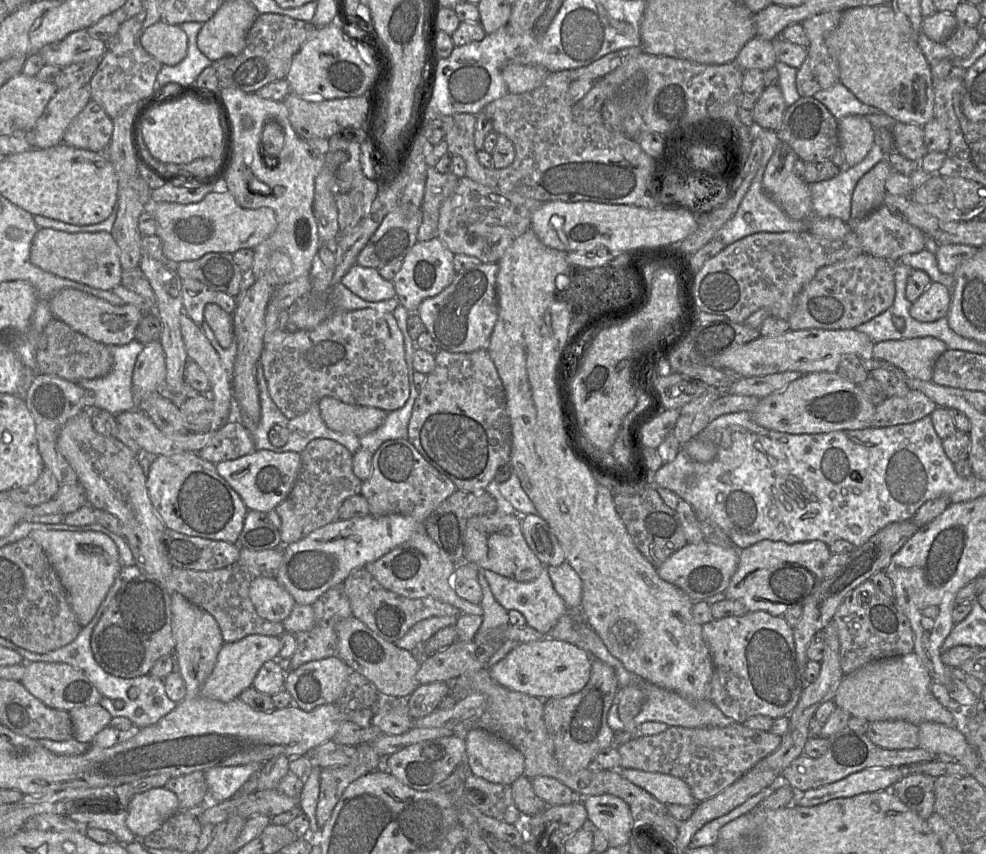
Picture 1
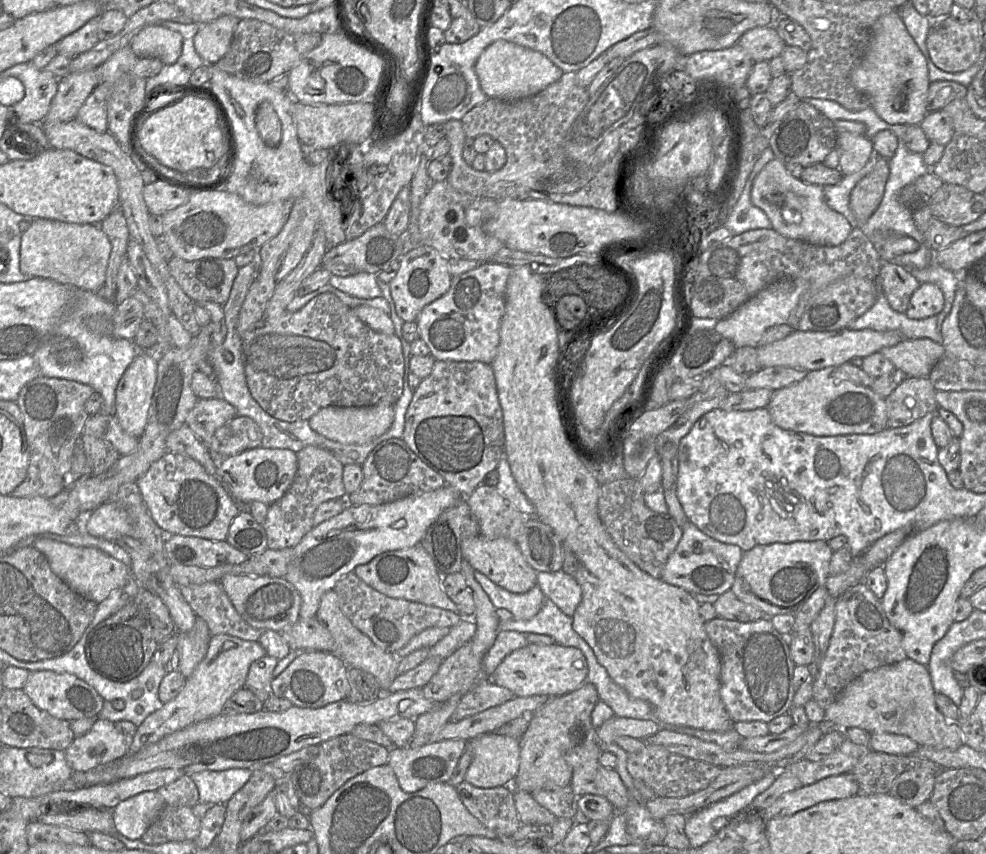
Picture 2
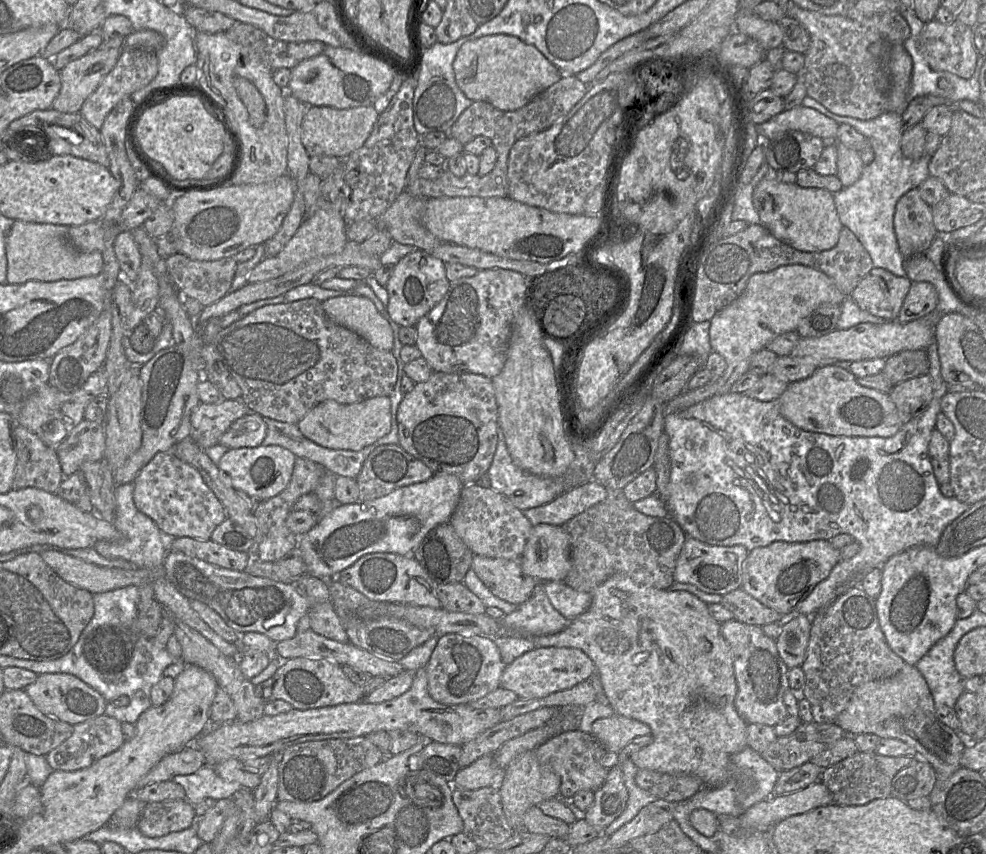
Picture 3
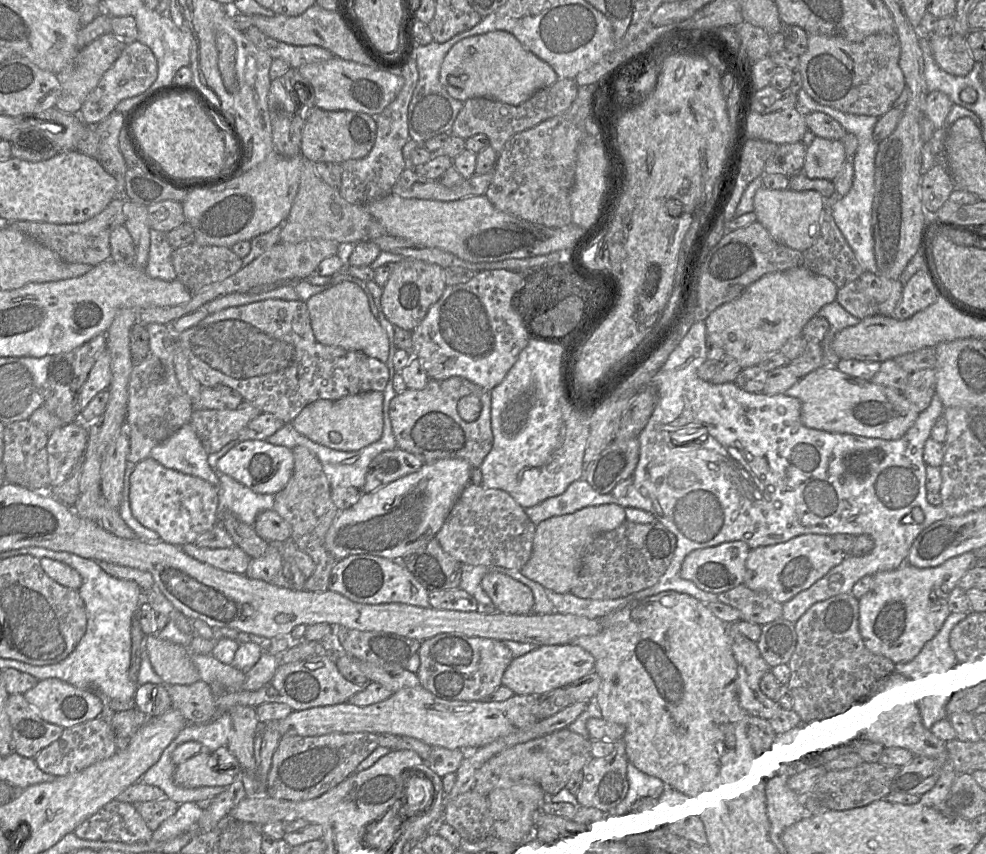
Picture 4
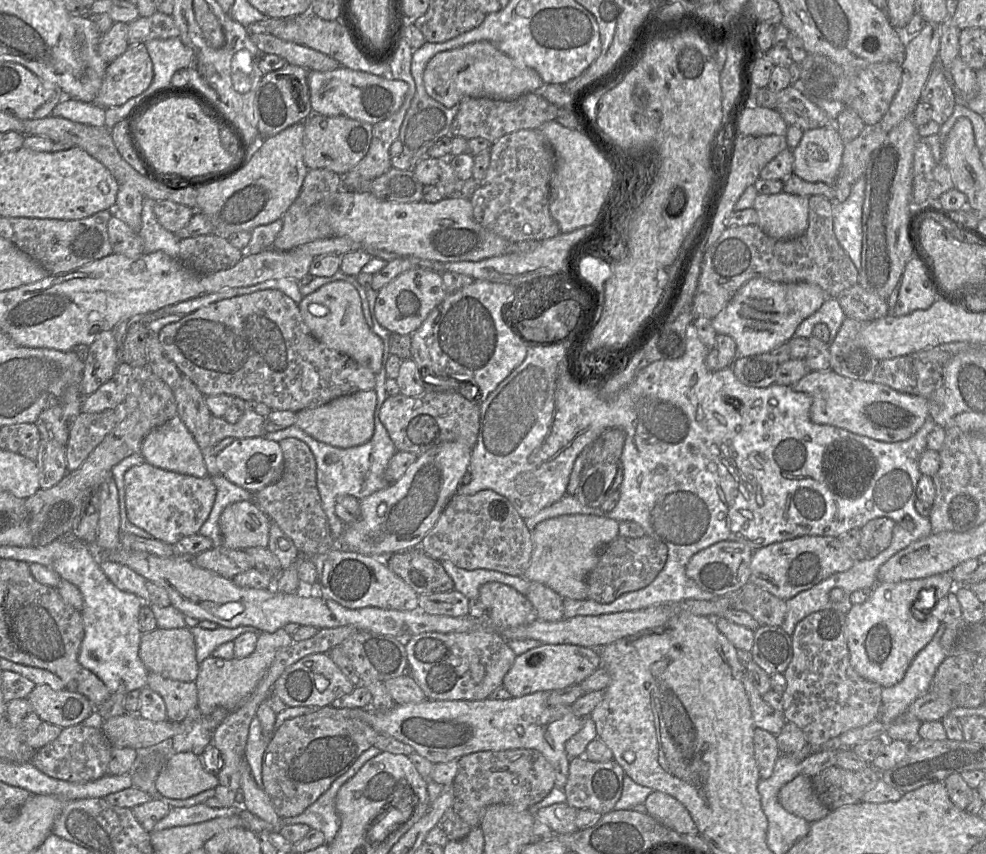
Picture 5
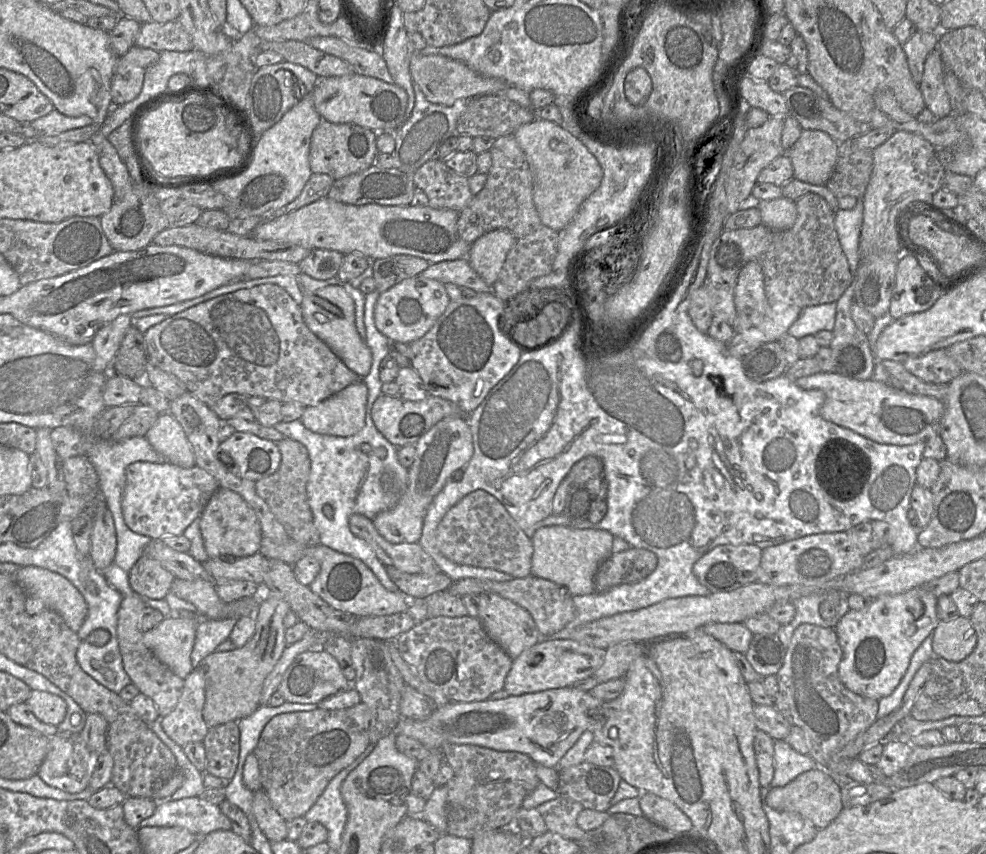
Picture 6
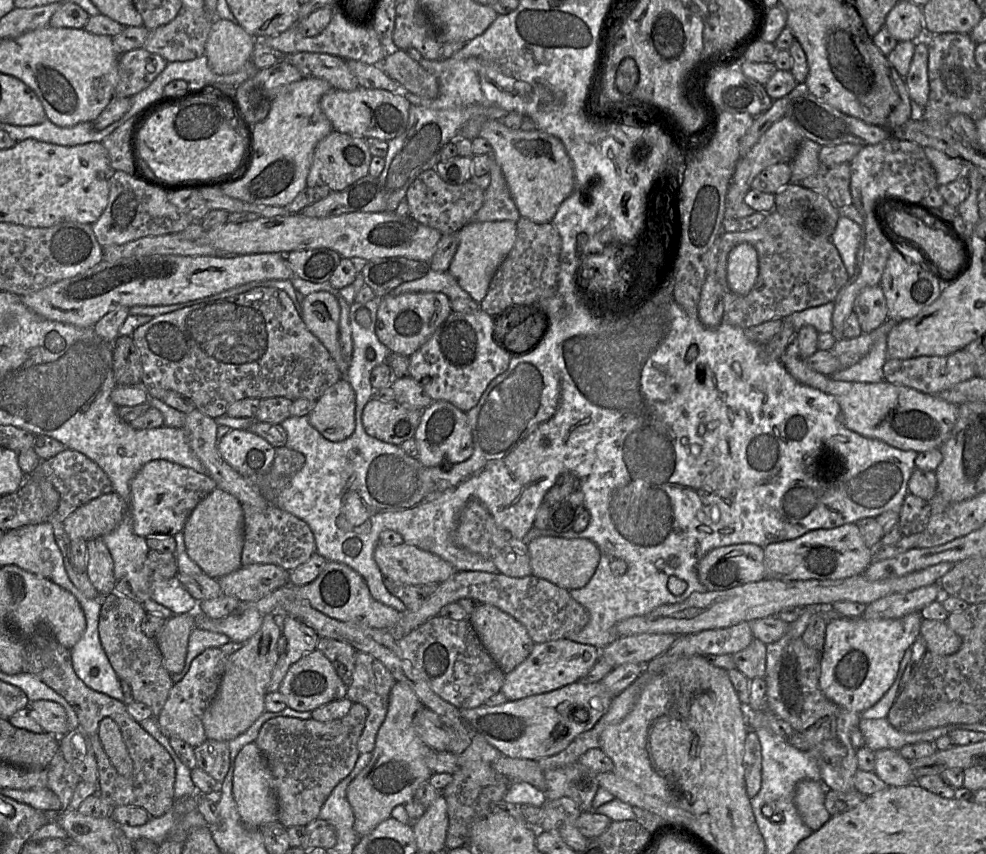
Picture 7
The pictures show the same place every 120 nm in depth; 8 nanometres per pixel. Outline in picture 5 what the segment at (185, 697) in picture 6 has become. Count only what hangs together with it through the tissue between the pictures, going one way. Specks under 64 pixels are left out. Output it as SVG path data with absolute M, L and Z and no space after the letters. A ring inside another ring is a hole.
M196 707L182 721L184 731L171 738L175 753L192 752L199 755L211 743L212 732L200 723L201 715L202 713Z

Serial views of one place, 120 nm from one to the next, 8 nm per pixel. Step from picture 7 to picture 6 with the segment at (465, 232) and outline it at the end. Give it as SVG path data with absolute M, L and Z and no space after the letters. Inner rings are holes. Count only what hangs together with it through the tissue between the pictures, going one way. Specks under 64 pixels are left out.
M493 230L471 244L467 260L474 271L492 286L504 264L508 252L517 239L507 230Z

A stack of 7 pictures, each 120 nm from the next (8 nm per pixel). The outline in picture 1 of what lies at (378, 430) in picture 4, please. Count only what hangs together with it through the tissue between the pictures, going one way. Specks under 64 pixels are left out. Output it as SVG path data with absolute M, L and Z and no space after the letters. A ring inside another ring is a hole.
M333 397L318 402L321 417L331 430L357 436L377 429L386 419L386 411L362 405L350 405Z

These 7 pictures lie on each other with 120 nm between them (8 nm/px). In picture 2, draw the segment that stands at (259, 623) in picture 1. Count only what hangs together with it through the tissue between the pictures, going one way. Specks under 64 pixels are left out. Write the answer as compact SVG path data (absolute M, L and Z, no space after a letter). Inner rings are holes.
M219 581L181 586L180 592L196 616L206 621L211 635L227 634L242 640L258 641L266 631L251 627L241 618Z

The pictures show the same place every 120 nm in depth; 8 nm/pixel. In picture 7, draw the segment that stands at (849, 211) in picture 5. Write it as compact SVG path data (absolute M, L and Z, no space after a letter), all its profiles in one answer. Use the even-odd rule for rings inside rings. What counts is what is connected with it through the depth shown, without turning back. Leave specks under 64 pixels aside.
M840 216L831 241L837 248L849 278L853 276L856 266L856 254L862 235L862 227L853 220Z

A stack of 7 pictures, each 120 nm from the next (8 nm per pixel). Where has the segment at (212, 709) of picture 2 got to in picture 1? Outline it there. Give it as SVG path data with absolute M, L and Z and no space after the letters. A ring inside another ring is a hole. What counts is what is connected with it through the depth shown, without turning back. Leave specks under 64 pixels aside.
M259 634L246 636L236 642L224 643L211 675L201 687L201 695L221 702L229 702L238 698L242 691L252 686L253 680L263 664L278 657L281 648L280 637Z

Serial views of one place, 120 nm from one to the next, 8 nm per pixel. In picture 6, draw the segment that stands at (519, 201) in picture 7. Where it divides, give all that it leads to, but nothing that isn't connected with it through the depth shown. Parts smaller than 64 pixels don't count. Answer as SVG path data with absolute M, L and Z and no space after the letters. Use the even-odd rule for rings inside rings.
M535 119L520 126L514 138L525 154L533 178L533 201L542 225L558 232L600 186L603 171L596 157L571 133L553 122Z

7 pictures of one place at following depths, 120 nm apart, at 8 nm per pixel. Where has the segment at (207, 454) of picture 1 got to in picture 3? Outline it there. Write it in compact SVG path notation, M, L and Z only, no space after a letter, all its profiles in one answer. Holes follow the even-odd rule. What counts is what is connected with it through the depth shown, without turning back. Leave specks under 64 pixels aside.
M250 412L230 425L221 436L219 444L228 449L257 447L262 445L266 433L264 418L258 413Z

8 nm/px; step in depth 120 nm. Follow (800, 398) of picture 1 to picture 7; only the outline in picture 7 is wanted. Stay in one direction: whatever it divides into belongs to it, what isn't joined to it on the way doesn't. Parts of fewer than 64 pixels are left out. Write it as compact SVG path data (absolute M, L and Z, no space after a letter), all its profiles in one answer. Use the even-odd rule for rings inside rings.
M784 353L780 363L799 383L833 395L841 409L844 425L864 437L877 439L900 450L916 452L940 448L958 416L958 405L904 385L886 382L861 383L835 381L815 372L802 359Z

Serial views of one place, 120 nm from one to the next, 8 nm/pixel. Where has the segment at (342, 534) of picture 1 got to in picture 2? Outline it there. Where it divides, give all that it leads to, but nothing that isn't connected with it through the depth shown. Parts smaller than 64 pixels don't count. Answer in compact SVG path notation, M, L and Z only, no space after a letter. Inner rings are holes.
M445 485L432 492L387 504L349 506L315 526L293 548L292 560L284 577L301 596L300 619L315 617L323 594L333 590L338 581L357 566L367 564L385 552L419 545L440 514L462 498L456 490Z

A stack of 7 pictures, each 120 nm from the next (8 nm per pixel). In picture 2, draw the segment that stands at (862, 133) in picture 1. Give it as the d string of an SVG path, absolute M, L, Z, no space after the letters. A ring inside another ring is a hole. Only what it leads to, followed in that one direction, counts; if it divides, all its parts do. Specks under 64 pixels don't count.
M838 131L835 149L839 152L838 169L845 176L856 173L865 166L873 150L873 144L865 135Z

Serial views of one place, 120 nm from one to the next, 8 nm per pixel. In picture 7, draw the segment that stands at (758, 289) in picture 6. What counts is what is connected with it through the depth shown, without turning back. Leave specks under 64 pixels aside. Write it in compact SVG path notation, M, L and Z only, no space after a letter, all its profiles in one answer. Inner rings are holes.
M749 243L736 245L727 258L727 283L735 294L744 296L753 288L759 271L758 256Z

